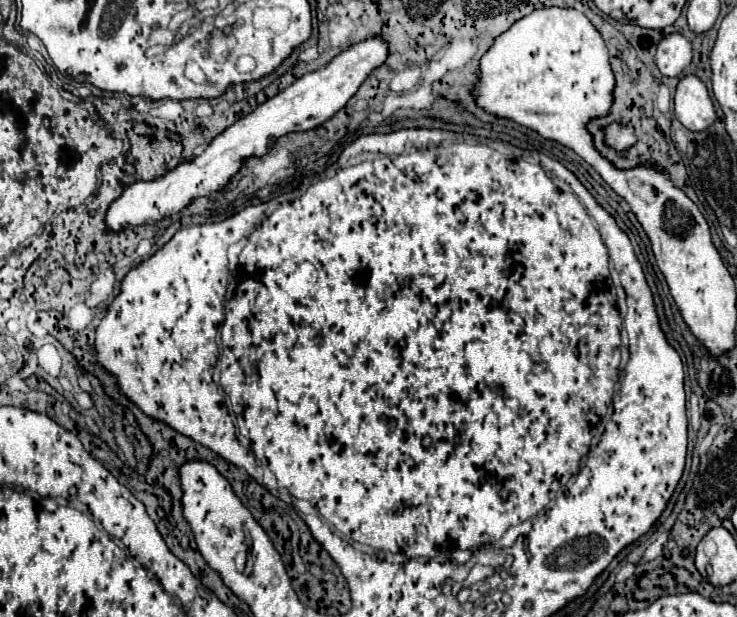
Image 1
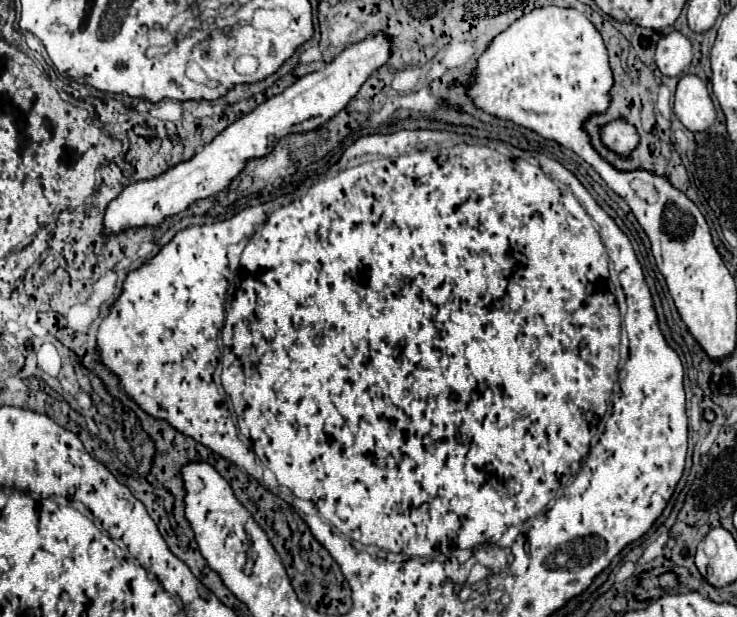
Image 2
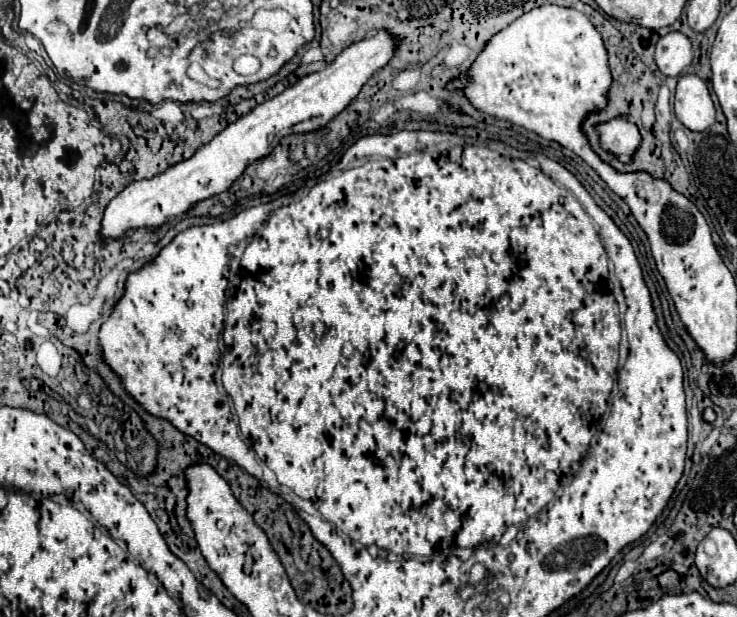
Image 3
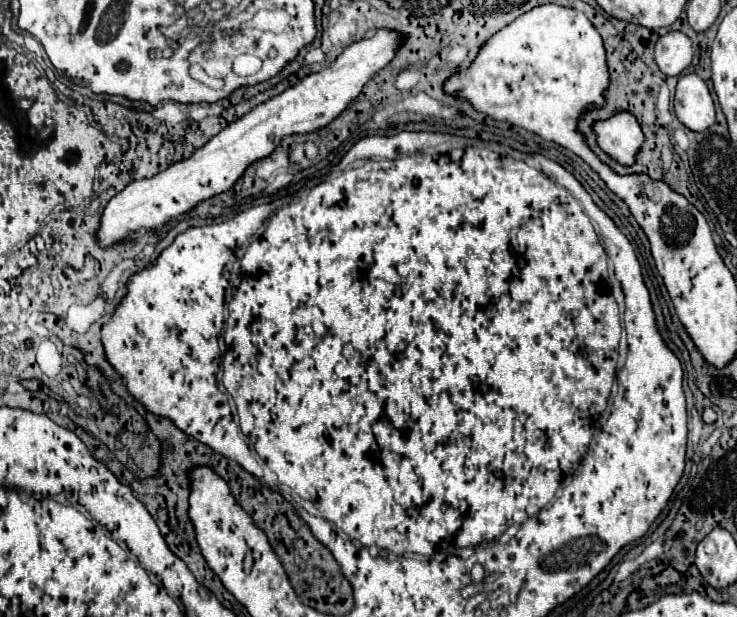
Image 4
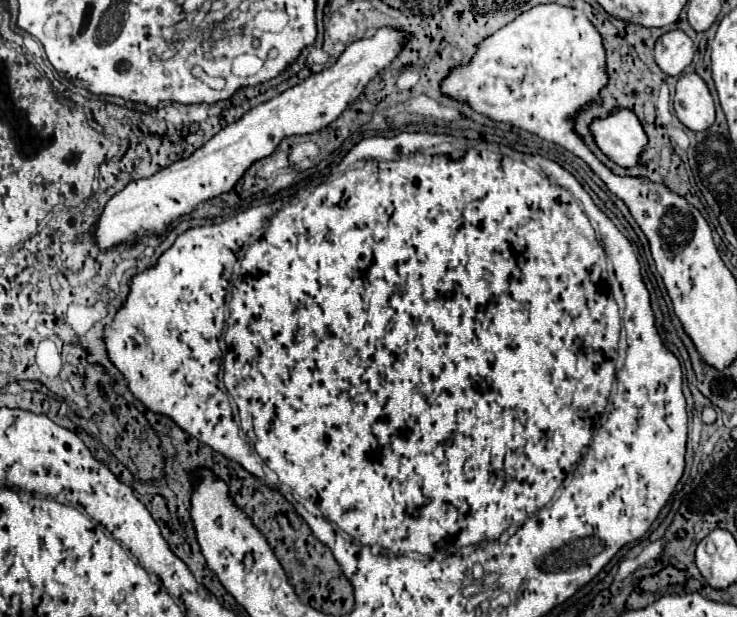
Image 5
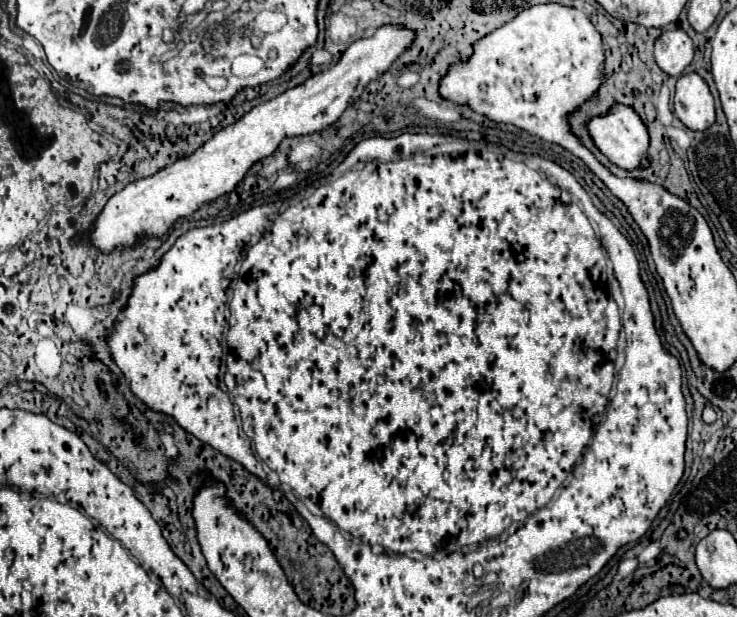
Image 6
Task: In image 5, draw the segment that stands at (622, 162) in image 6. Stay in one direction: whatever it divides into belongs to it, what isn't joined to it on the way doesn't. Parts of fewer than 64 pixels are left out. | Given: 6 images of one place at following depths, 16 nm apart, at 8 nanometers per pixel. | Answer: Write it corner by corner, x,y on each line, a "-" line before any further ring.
614,108
606,118
594,118
590,132
596,146
618,166
634,168
646,150
648,136
630,108

